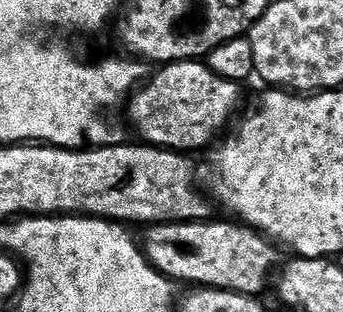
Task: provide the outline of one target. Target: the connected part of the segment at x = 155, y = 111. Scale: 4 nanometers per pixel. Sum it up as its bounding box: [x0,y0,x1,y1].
[128,60,243,152]

